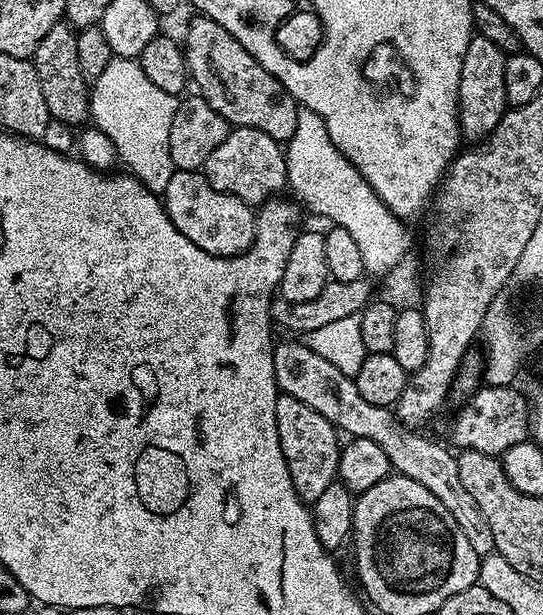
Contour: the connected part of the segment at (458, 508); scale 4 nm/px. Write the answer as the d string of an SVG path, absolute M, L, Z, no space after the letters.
M287 339L291 340L283 340L280 344L278 341L273 347L273 374L280 393L297 398L297 402L305 402L305 406L313 406L313 410L317 410L317 414L321 414L321 418L328 420L340 433L348 432L348 437L369 438L377 442L377 446L385 450L392 469L398 475L421 482L421 486L428 488L439 499L441 506L445 506L445 510L457 518L457 526L461 526L469 546L473 546L479 557L492 555L495 552L493 530L489 530L489 522L485 522L477 502L473 502L473 494L461 486L461 470L456 453L446 443L438 444L422 436L422 431L400 423L391 408L365 402L352 377L345 375L333 362L321 358L321 354L313 354L306 342L299 341L298 344L295 341L298 339Z

